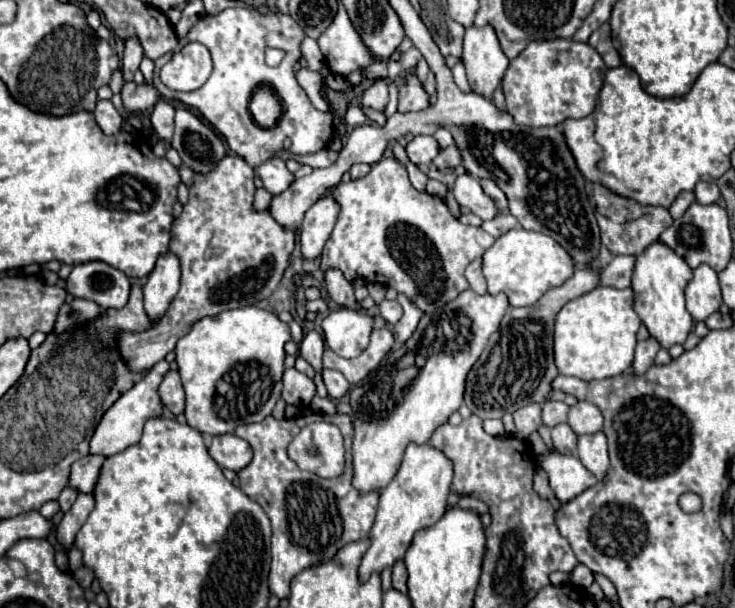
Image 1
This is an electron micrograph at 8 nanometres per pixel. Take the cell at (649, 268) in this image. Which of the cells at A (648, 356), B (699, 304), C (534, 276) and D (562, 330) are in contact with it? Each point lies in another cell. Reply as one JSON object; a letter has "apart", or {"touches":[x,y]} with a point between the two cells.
{"A":{"touches":[656,340]},"B":{"touches":[684,298]},"C":"apart","D":{"touches":[633,305]}}

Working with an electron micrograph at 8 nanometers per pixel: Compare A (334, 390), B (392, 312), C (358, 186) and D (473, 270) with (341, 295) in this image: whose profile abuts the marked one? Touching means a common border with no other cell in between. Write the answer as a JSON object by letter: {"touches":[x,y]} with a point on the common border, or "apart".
{"A":"apart","B":"apart","C":{"touches":[341,272]},"D":"apart"}

